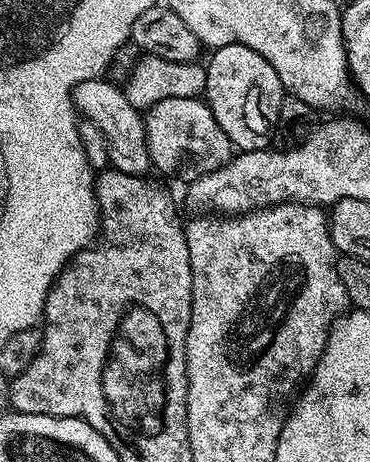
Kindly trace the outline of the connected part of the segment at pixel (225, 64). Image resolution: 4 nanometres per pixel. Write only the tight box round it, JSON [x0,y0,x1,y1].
[203,45,285,150]

